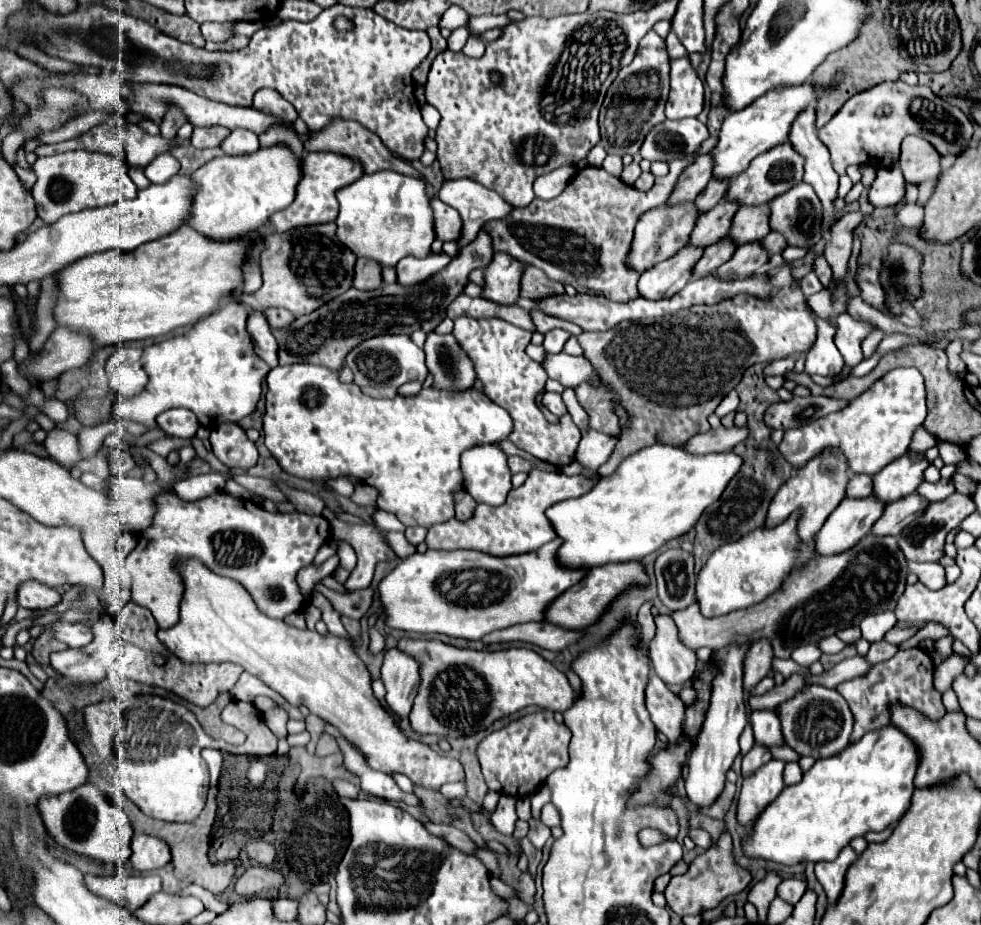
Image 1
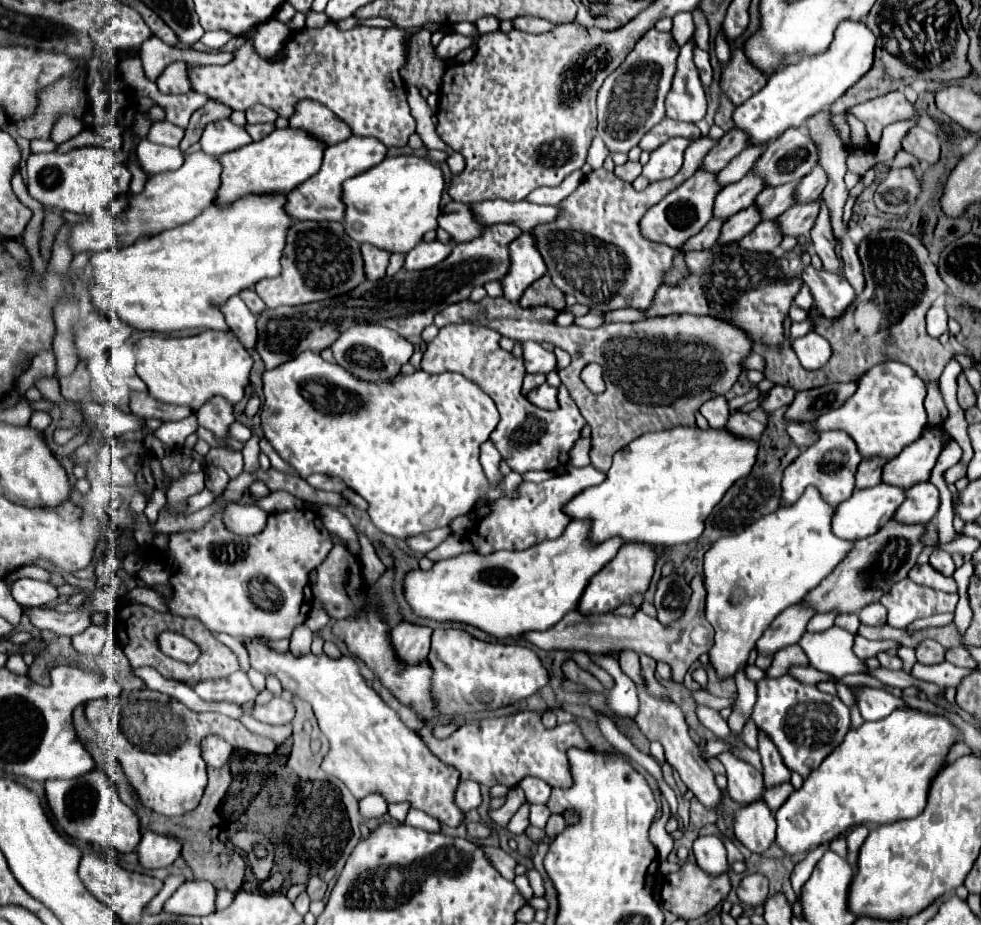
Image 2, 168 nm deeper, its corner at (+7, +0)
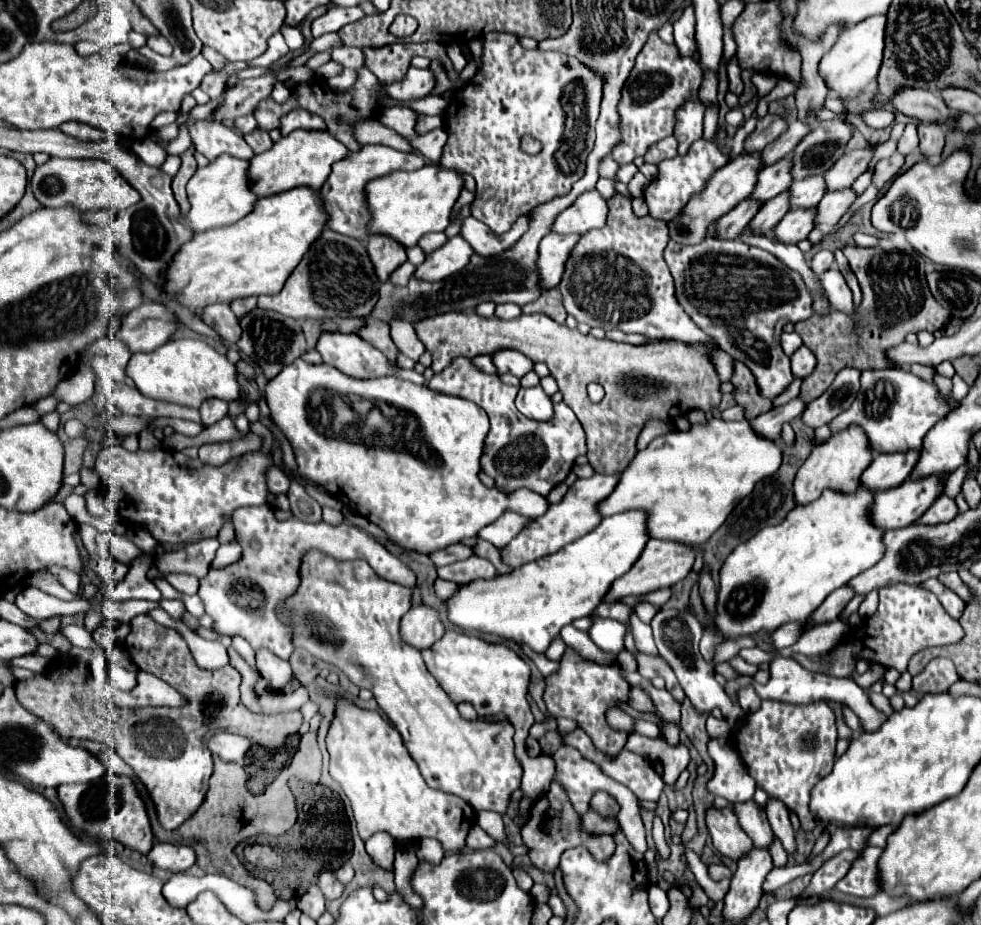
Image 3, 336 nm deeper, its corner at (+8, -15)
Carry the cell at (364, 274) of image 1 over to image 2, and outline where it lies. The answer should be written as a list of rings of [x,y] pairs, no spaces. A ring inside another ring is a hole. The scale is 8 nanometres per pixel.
[[[362,244],[360,250],[362,250],[362,260],[364,260],[366,280],[380,280],[386,274],[390,254],[378,248],[372,248],[370,244]]]

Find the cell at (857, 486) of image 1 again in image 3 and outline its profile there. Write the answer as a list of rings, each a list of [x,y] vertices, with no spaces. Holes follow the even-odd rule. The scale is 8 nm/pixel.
[[[903,451],[893,455],[875,455],[873,463],[863,471],[861,483],[871,491],[885,491],[901,485],[917,465],[921,451]]]

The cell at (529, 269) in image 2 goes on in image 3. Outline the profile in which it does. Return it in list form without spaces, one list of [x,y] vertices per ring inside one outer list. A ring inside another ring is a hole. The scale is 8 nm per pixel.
[[[549,233],[541,245],[539,245],[539,275],[541,275],[541,287],[551,289],[557,287],[561,281],[561,275],[565,271],[565,259],[569,259],[569,251],[577,245],[577,239],[581,235],[557,235]]]

